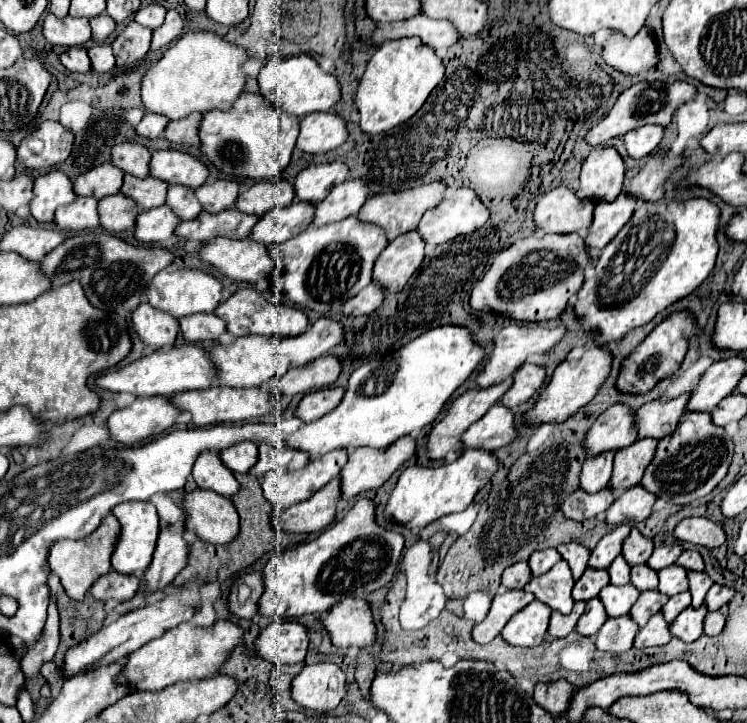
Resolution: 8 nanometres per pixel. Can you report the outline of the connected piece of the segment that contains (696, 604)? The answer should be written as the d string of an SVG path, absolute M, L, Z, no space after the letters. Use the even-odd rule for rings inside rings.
M689 571L687 573L687 579L689 579L689 593L691 593L691 607L693 609L699 609L703 605L703 597L707 595L709 587L713 585L707 577L707 573L699 573L699 571Z

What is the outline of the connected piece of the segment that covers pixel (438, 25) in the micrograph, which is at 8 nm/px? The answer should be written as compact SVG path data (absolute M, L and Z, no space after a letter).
M411 17L405 21L393 23L389 29L377 27L375 33L369 37L371 43L381 45L385 39L401 39L401 37L419 37L423 45L441 49L451 47L457 43L457 33L447 25L447 21L431 21L429 17Z

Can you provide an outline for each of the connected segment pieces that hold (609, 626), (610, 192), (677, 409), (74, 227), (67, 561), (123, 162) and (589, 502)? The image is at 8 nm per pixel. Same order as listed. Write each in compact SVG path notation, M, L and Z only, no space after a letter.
M623 615L619 619L607 619L605 625L597 631L595 647L599 651L625 653L627 649L633 647L633 639L637 631L639 627L635 625L635 621L631 621L629 615Z
M597 147L581 167L581 183L575 191L577 197L593 201L615 201L621 193L625 177L623 159L613 147Z
M679 395L677 399L671 399L667 403L651 401L643 405L635 413L637 439L663 439L667 435L673 435L677 421L683 415L683 405L687 405L687 397L689 395Z
M77 197L73 203L59 207L55 211L53 223L57 225L59 231L67 231L67 233L81 233L81 231L97 229L99 215L97 215L95 205L97 205L95 197Z
M107 513L107 517L101 519L101 525L85 539L79 541L67 541L67 539L59 539L51 545L49 549L49 569L51 575L57 575L65 593L73 599L73 601L81 601L85 597L85 593L91 589L91 585L105 573L109 573L111 569L111 553L115 549L115 541L119 535L119 523L115 523L115 517L111 513Z
M119 143L111 149L111 163L119 167L123 173L129 173L137 179L145 179L149 175L151 153L147 147L139 143Z
M607 487L595 495L589 495L589 493L583 493L581 489L577 489L561 505L561 513L565 519L571 519L571 521L585 521L585 519L603 515L611 503L613 503L613 493Z

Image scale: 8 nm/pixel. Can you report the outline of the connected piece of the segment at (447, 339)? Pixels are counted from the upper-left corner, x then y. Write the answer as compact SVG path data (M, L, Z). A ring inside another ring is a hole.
M443 325L429 329L409 341L397 353L363 363L349 377L343 401L317 421L301 425L295 433L281 437L289 449L301 449L311 461L335 449L389 447L399 437L431 425L453 391L483 361L483 349L473 343L469 329Z

